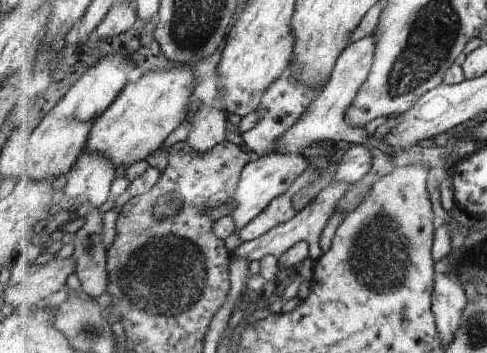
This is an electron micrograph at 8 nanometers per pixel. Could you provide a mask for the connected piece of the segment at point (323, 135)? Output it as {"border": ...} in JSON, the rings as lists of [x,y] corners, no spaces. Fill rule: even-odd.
{"border":[[[374,34],[356,43],[350,44],[337,61],[337,66],[331,75],[330,81],[326,83],[323,94],[308,108],[308,111],[278,140],[275,150],[280,153],[303,153],[303,149],[315,143],[335,143],[340,140],[351,145],[365,144],[370,141],[369,136],[362,131],[355,131],[348,123],[346,113],[355,100],[360,88],[366,83],[375,62],[377,41]]]}

